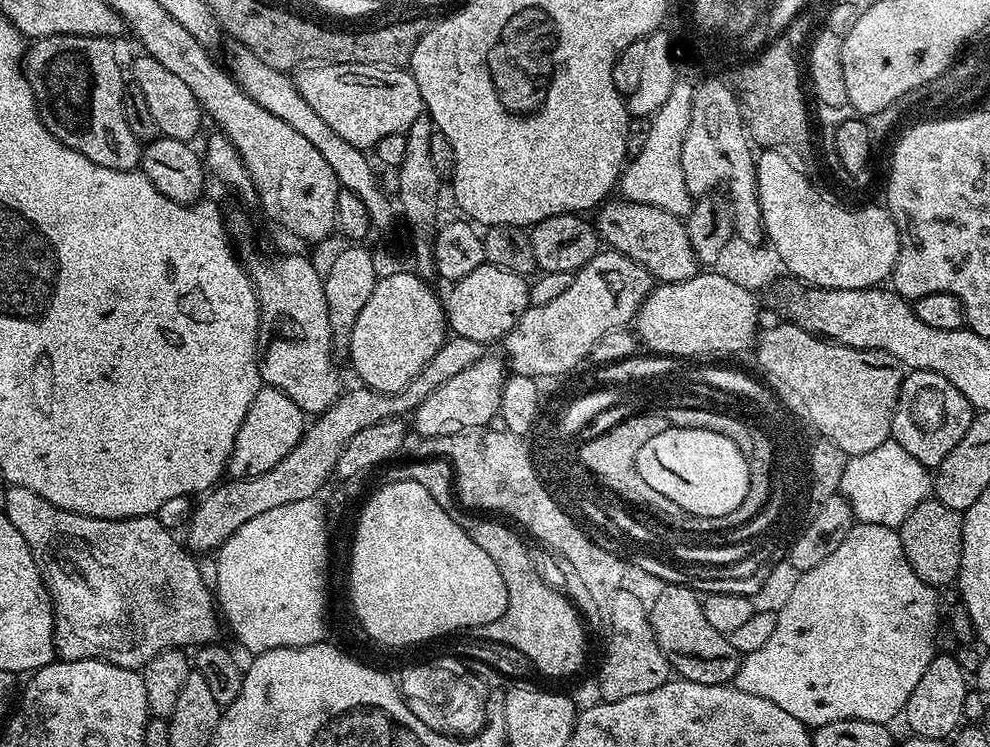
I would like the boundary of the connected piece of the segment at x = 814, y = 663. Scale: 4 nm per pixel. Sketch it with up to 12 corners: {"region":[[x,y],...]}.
{"region":[[853,523],[734,687],[812,730],[892,722],[937,656],[937,589]]}

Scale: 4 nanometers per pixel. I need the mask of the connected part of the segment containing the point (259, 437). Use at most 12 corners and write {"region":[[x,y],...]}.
{"region":[[262,387],[246,410],[227,475],[274,470],[298,446],[306,413]]}

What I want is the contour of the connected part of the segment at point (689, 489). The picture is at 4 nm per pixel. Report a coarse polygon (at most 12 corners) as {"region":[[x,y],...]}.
{"region":[[707,426],[638,450],[646,486],[689,517],[738,510],[749,457]]}

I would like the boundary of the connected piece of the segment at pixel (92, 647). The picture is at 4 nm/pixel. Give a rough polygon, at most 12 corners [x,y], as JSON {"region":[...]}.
{"region":[[26,486],[2,510],[48,589],[56,655],[143,669],[222,632],[155,515]]}

